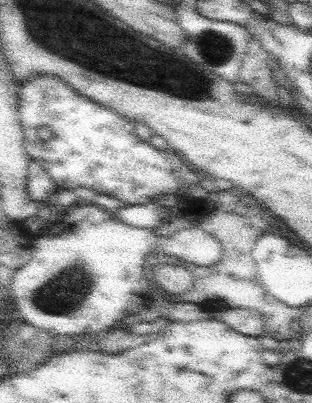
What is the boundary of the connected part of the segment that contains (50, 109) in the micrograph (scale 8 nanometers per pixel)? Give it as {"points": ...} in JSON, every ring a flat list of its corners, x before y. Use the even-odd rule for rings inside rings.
{"points":[[41,74,29,78,20,86,18,102,27,153,47,170,59,188,72,190,79,186,87,187,97,193,121,199,125,205,131,206,155,202,161,193,176,194,183,198,181,195,187,187,197,185,205,177,197,169,189,167,177,153,159,151,153,145,141,141,135,133,135,123,131,119,79,93,60,77],[41,127,51,129,54,133,51,139,43,141,39,137,38,131]]}

